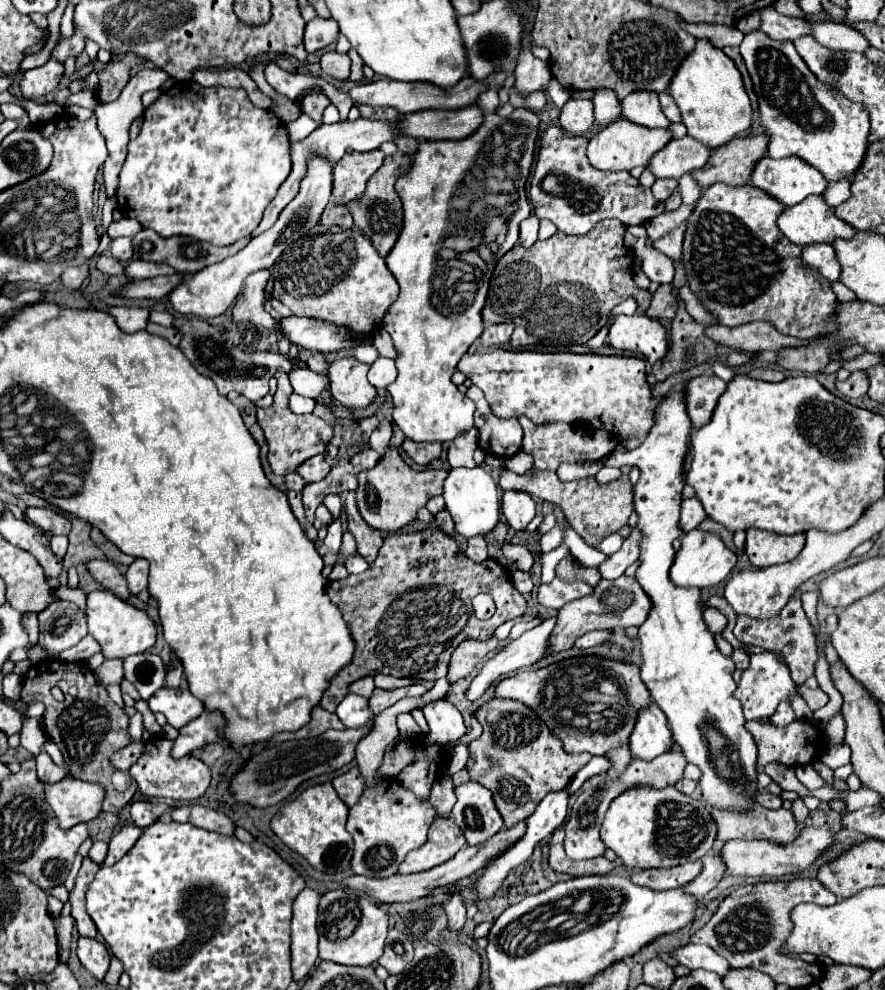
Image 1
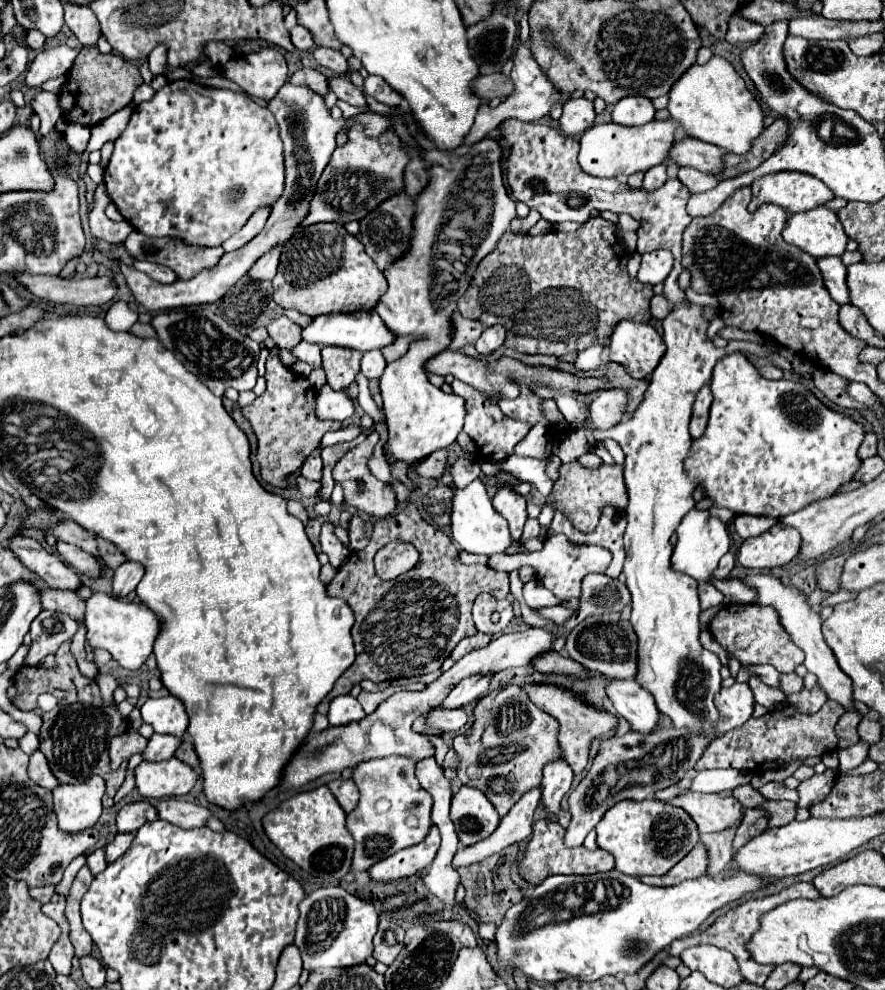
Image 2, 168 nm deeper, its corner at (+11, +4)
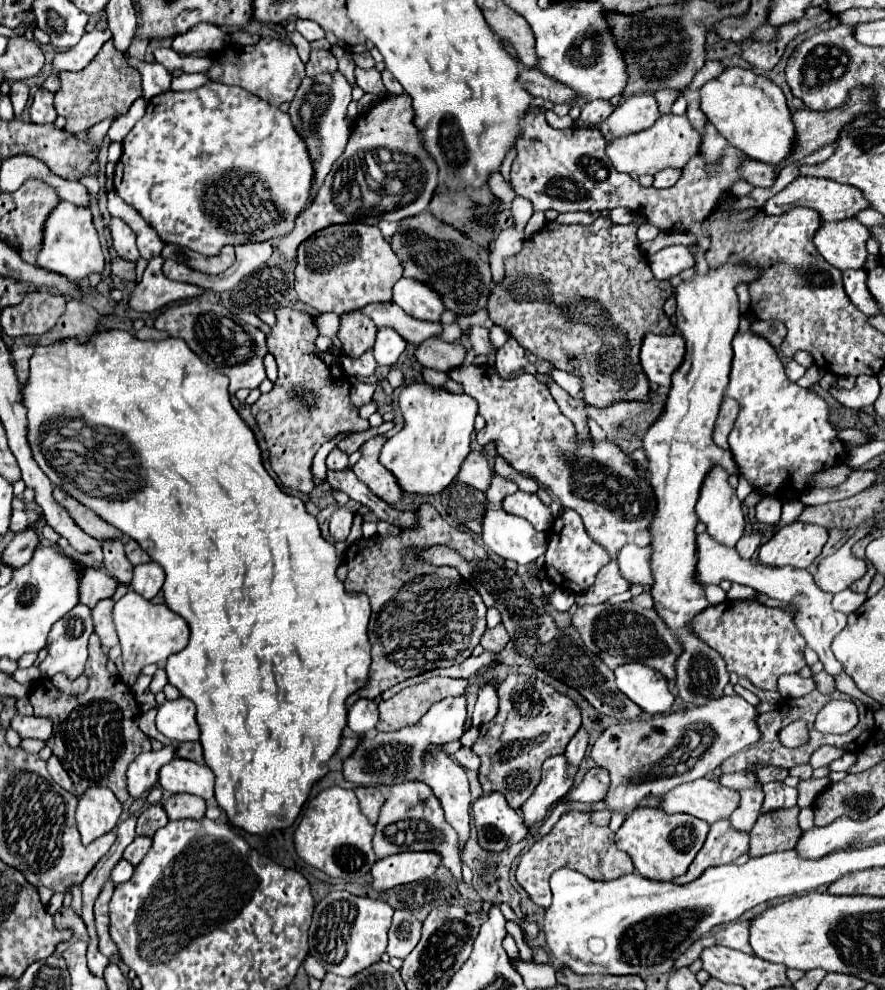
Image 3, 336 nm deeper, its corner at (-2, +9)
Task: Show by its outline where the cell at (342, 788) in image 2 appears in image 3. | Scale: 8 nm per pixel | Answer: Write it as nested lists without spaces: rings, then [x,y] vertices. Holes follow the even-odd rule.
[[[355,788],[355,794],[359,798],[359,804],[361,804],[361,810],[363,814],[369,818],[371,824],[377,824],[377,818],[379,818],[379,810],[381,806],[385,804],[385,794],[379,790],[379,788]]]

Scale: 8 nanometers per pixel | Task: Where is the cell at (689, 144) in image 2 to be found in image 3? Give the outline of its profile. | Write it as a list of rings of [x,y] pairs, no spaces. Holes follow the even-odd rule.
[[[745,162],[745,180],[753,186],[759,186],[759,188],[771,188],[775,184],[775,178],[777,178],[777,172],[773,166],[769,164],[763,164],[763,162]]]

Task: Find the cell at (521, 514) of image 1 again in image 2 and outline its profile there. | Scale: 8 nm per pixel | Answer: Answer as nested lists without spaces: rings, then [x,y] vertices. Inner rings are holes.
[[[500,487],[492,499],[494,509],[508,521],[512,539],[520,539],[526,521],[526,499],[512,487]]]

